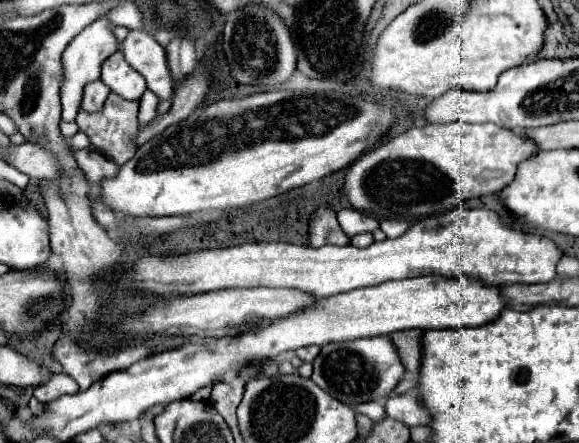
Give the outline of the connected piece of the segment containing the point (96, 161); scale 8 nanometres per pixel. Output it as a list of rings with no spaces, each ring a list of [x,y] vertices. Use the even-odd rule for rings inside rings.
[[[90,148],[72,150],[72,156],[89,182],[100,184],[102,180],[114,178],[118,174],[118,166],[114,164],[114,160],[110,160],[108,156],[96,152],[96,150],[90,150]]]

